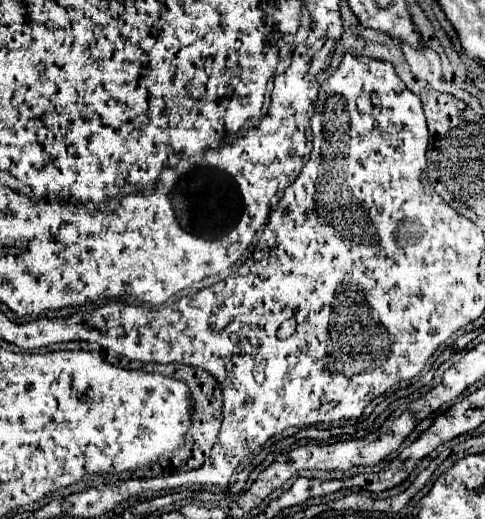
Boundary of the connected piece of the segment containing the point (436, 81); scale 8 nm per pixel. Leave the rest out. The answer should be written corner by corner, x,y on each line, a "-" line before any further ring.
402,44
402,50
404,50
404,56
406,56
406,62
410,64
412,74
418,80
428,82
438,92
448,92
448,94
454,96
454,82
444,80
442,70
440,70
440,56
432,48
414,50
408,44

